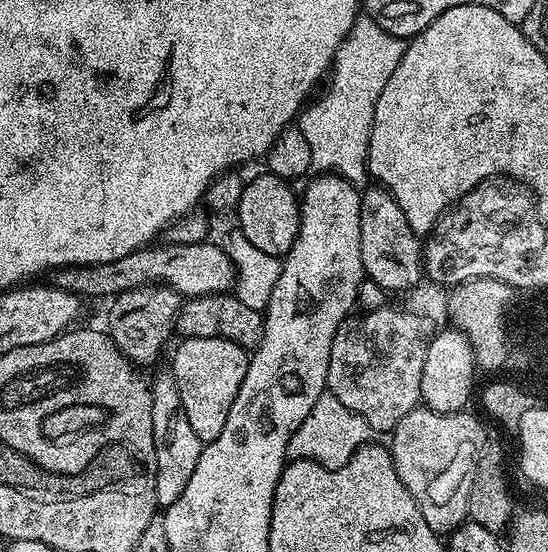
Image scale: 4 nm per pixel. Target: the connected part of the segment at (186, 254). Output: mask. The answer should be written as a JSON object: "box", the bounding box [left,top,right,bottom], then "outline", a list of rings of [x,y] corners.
{"box":[54,242,237,298],"outline":[[[167,242],[161,243],[161,248],[157,246],[145,246],[140,248],[136,252],[126,254],[126,258],[118,258],[114,262],[102,262],[101,264],[87,264],[81,268],[62,268],[55,273],[56,280],[54,280],[55,287],[66,290],[67,292],[74,293],[75,296],[81,298],[87,298],[87,296],[108,296],[107,298],[115,298],[120,295],[121,292],[125,292],[127,288],[137,288],[143,284],[163,284],[166,288],[173,288],[175,292],[181,296],[181,298],[191,298],[193,296],[209,296],[210,294],[218,294],[219,292],[228,292],[229,289],[235,285],[237,281],[236,267],[232,264],[230,258],[227,256],[223,247],[219,243],[212,244],[213,242],[201,242],[199,244],[170,244]]]}

